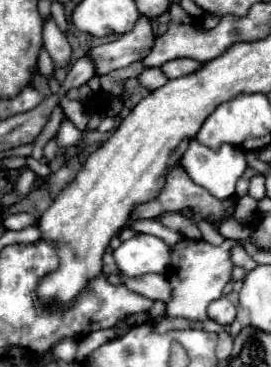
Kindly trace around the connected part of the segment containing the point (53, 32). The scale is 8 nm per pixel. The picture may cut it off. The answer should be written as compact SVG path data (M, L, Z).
M49 18L43 26L43 46L49 52L55 68L67 68L67 64L71 60L71 46L69 46L65 34L53 22L53 18Z

